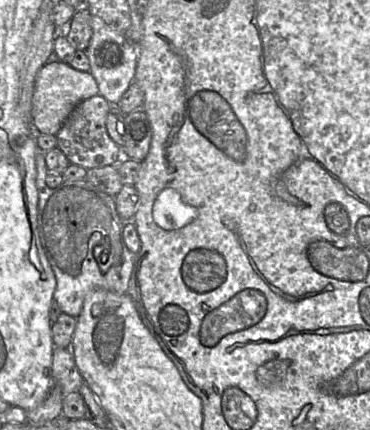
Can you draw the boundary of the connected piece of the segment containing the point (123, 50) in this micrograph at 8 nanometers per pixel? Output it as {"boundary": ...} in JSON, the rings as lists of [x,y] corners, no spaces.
{"boundary":[[[97,16],[91,17],[90,24],[92,37],[88,47],[84,50],[89,59],[89,72],[97,82],[98,95],[103,96],[108,103],[117,104],[130,83],[134,81],[138,61],[138,44],[127,38],[125,34],[110,28]]]}

